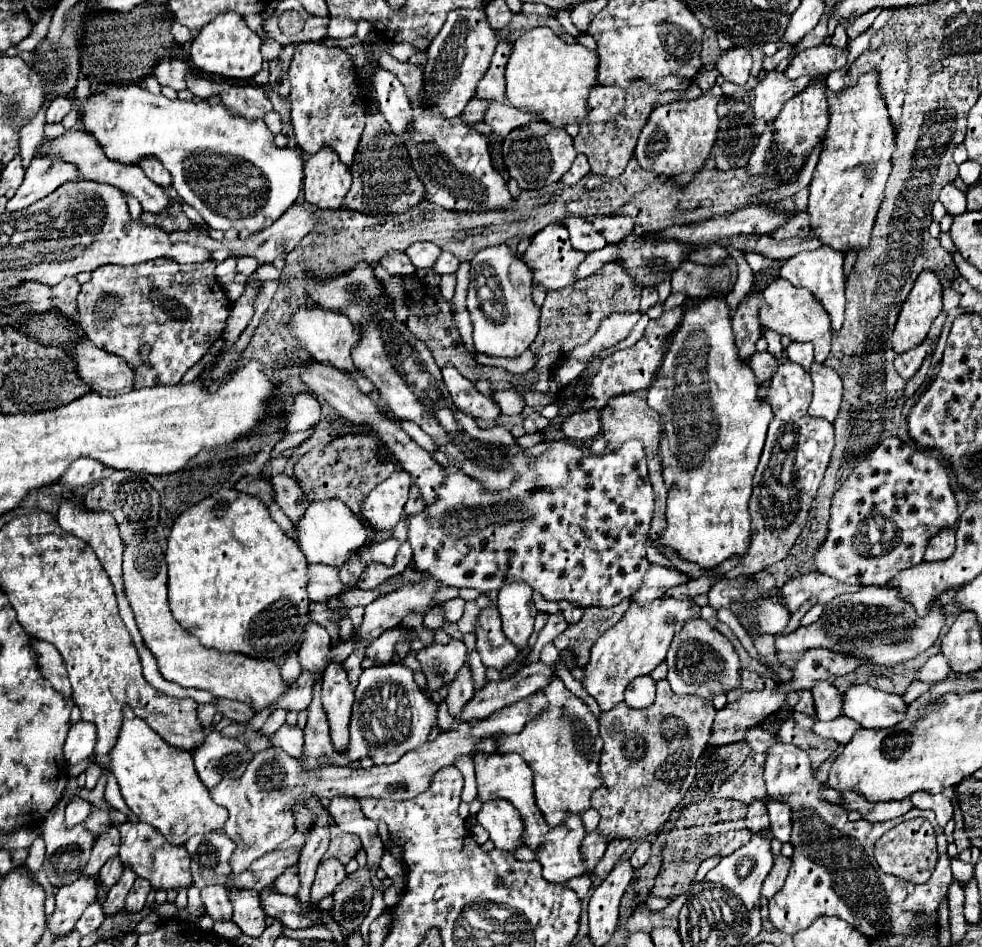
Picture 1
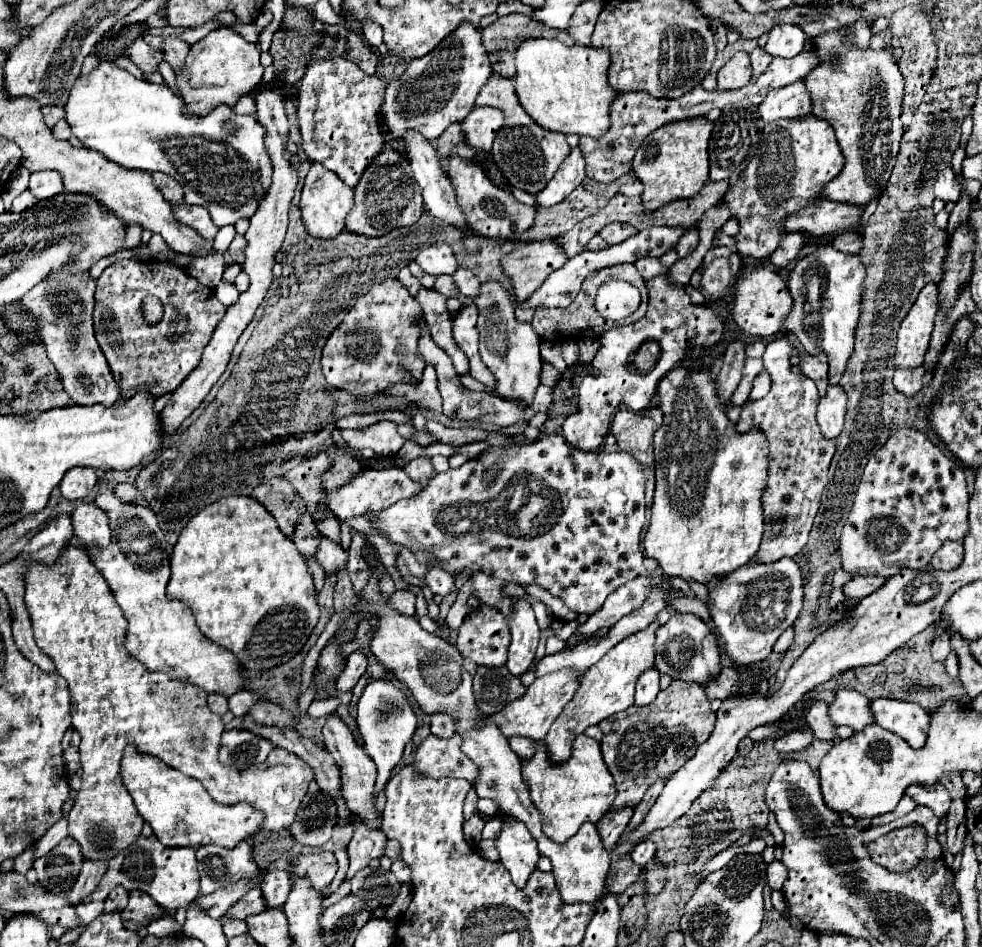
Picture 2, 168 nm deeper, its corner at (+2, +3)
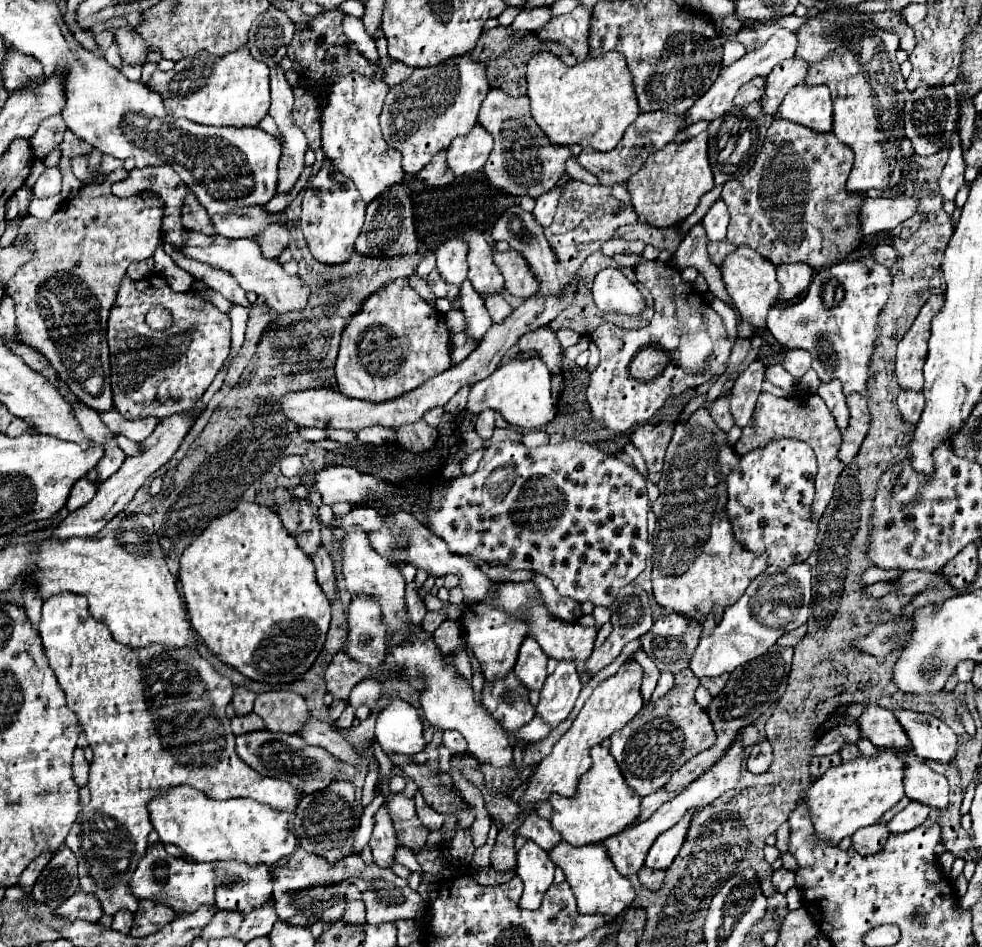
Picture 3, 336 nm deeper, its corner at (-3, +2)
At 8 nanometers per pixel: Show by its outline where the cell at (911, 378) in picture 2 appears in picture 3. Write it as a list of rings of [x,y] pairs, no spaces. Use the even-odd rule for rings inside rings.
[[[900,389],[898,393],[898,409],[904,419],[918,423],[922,407],[924,407],[924,397],[922,391],[912,391],[912,389]]]

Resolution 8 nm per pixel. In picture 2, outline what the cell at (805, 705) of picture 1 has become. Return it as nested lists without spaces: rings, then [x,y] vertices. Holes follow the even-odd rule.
[[[811,704],[811,708],[807,710],[805,720],[807,720],[807,726],[813,730],[815,738],[837,740],[835,724],[831,722],[831,718],[827,714],[827,704]]]

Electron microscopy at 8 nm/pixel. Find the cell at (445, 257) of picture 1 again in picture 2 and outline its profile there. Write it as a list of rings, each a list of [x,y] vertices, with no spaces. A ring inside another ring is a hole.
[[[459,268],[457,274],[453,274],[453,280],[455,280],[455,284],[457,284],[457,288],[461,290],[463,296],[477,298],[481,294],[481,282],[479,282],[479,278],[471,270]]]

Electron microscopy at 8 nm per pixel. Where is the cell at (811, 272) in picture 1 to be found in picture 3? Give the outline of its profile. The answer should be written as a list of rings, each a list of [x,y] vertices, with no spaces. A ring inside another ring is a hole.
[[[870,257],[856,261],[844,259],[836,265],[820,269],[800,301],[794,305],[772,307],[768,313],[768,331],[782,347],[810,351],[812,369],[822,381],[840,379],[846,395],[864,395],[870,355],[876,343],[876,317],[888,301],[890,283],[890,271]]]

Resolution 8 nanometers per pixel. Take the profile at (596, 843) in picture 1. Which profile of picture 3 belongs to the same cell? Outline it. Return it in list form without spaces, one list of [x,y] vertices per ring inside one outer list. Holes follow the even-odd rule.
[[[658,789],[656,793],[644,797],[642,803],[640,803],[640,815],[638,815],[638,819],[634,821],[634,825],[638,825],[640,821],[646,821],[662,803],[666,803],[666,801],[670,801],[670,799],[672,799],[672,795],[668,795],[668,793],[662,791],[662,789]]]

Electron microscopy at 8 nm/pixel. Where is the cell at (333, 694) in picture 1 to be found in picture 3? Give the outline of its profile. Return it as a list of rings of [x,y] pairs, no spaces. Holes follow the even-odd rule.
[[[380,805],[374,815],[374,831],[370,837],[370,849],[374,855],[374,863],[380,867],[390,867],[394,863],[394,849],[396,849],[396,835],[394,825],[388,813],[388,805]]]

